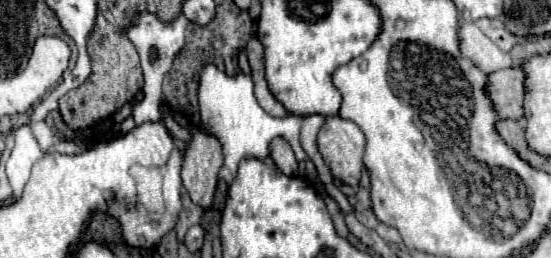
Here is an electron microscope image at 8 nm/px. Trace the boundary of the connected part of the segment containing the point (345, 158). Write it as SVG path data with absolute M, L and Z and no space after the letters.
M332 116L318 132L318 150L332 176L352 188L358 188L360 172L364 168L364 134L362 130L340 116Z

